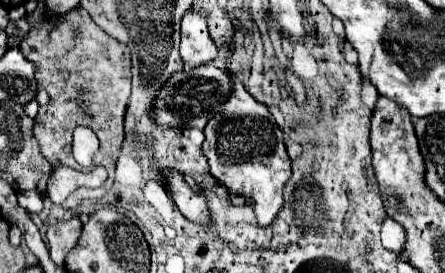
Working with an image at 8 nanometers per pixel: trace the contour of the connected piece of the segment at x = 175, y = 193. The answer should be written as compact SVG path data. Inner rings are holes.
M166 171L166 183L172 193L174 203L178 205L178 209L182 213L190 221L196 221L200 225L208 225L210 217L208 217L208 207L206 207L204 195L200 195L194 187L190 187L186 183L186 179L182 175L178 175L176 171Z

